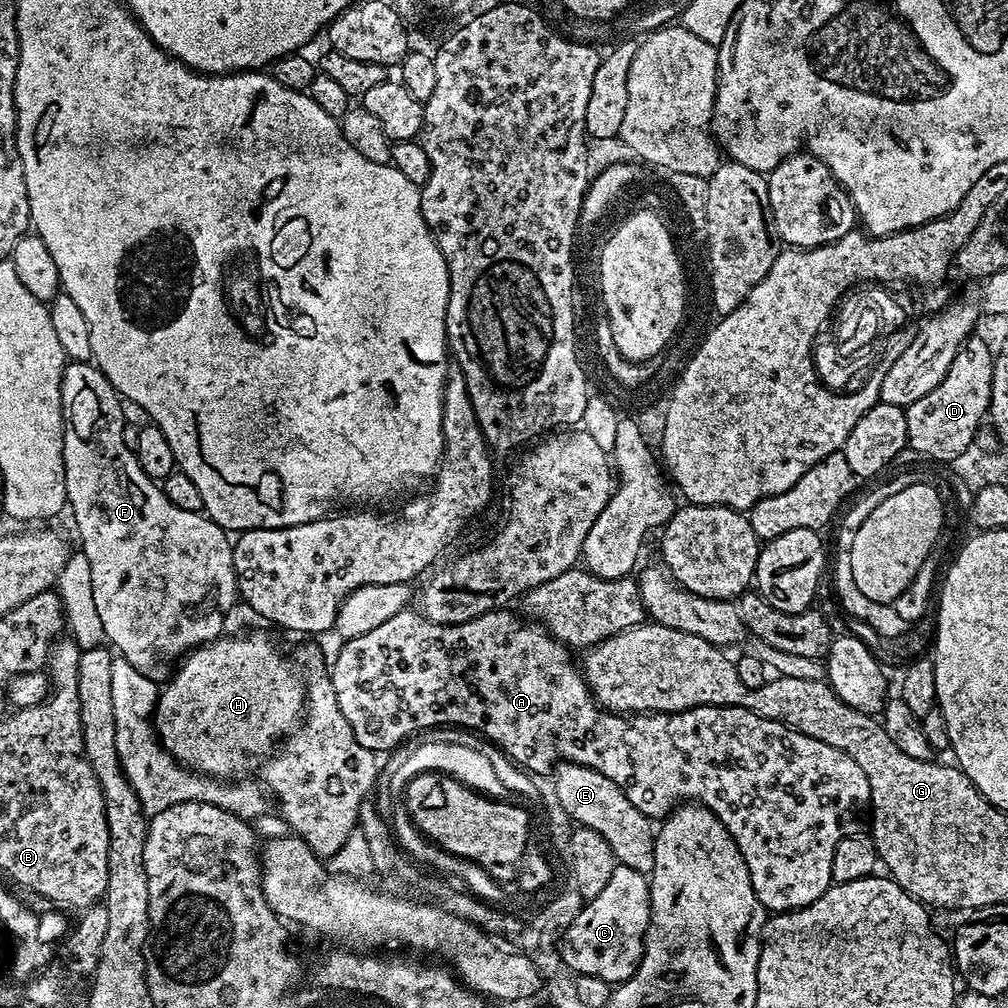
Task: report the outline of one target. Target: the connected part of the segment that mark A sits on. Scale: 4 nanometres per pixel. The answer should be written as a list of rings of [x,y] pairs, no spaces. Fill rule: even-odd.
[[[415,610],[402,611],[392,618],[382,623],[382,626],[377,626],[374,630],[370,630],[368,634],[362,634],[361,637],[356,637],[353,640],[345,640],[340,644],[340,653],[336,656],[336,661],[333,662],[332,668],[330,664],[330,675],[332,678],[332,685],[334,686],[334,698],[338,698],[338,706],[342,710],[342,718],[346,718],[346,722],[350,722],[350,726],[354,730],[354,738],[358,738],[358,742],[362,742],[362,746],[366,746],[372,752],[377,754],[383,754],[391,750],[395,744],[403,745],[407,741],[408,736],[413,732],[418,731],[420,728],[426,727],[438,727],[443,726],[459,726],[463,729],[479,730],[492,744],[497,746],[504,752],[505,755],[520,768],[527,770],[529,773],[534,772],[548,772],[551,773],[555,769],[556,765],[563,762],[566,764],[581,764],[586,766],[590,770],[598,770],[598,774],[602,774],[606,778],[610,778],[610,782],[614,782],[614,786],[618,786],[622,790],[622,794],[626,794],[626,798],[630,798],[630,802],[634,802],[634,806],[638,806],[638,810],[642,810],[642,814],[647,816],[649,820],[653,822],[663,821],[664,817],[669,816],[672,809],[677,807],[681,802],[695,802],[701,804],[704,808],[716,815],[716,817],[723,822],[726,826],[726,830],[730,834],[730,838],[734,838],[734,842],[738,846],[738,850],[742,854],[742,858],[746,862],[746,866],[750,870],[750,882],[754,886],[754,894],[758,898],[758,902],[762,902],[762,906],[769,913],[775,914],[777,912],[793,912],[799,908],[805,908],[814,903],[818,898],[822,898],[822,894],[827,888],[832,887],[832,871],[830,870],[830,862],[834,862],[834,846],[838,846],[838,842],[842,842],[844,836],[849,836],[855,832],[861,831],[862,824],[860,824],[860,815],[867,813],[870,808],[870,782],[866,782],[866,774],[862,774],[862,766],[858,766],[858,762],[854,762],[854,758],[850,758],[850,754],[846,754],[842,750],[838,750],[834,746],[826,746],[826,742],[822,742],[818,738],[813,736],[807,736],[802,734],[798,730],[788,728],[782,722],[774,722],[770,718],[762,718],[758,714],[754,714],[750,710],[745,708],[719,708],[718,706],[702,706],[701,708],[691,708],[685,712],[645,712],[643,714],[621,714],[619,712],[609,712],[608,709],[600,707],[596,702],[596,697],[588,688],[587,682],[585,682],[581,669],[572,665],[572,660],[569,649],[560,641],[555,640],[553,636],[544,629],[543,624],[529,620],[523,615],[508,612],[512,610],[497,610],[494,612],[487,612],[482,614],[478,618],[474,618],[470,622],[462,622],[461,624],[432,624],[428,619],[424,617],[423,611]]]

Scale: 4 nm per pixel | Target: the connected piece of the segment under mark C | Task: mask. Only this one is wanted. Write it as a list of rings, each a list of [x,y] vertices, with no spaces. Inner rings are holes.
[[[617,864],[602,894],[583,905],[577,917],[563,933],[562,960],[573,968],[576,976],[602,978],[607,984],[615,986],[623,984],[636,973],[640,957],[644,955],[648,921],[652,919],[649,883],[649,877],[645,873],[630,870],[630,866]]]

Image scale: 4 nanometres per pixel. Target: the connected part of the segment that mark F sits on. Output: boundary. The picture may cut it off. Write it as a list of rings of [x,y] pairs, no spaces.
[[[65,363],[60,387],[60,401],[64,415],[64,477],[68,495],[67,507],[70,512],[72,508],[72,516],[76,519],[76,532],[80,535],[81,549],[79,548],[79,551],[83,555],[84,562],[90,566],[90,579],[94,585],[94,607],[98,609],[98,618],[102,618],[105,641],[115,649],[120,658],[125,659],[130,666],[136,667],[139,674],[157,682],[164,682],[171,677],[177,661],[194,649],[203,648],[205,644],[211,644],[213,640],[218,640],[225,635],[224,623],[228,620],[227,612],[235,604],[238,604],[236,571],[232,557],[233,541],[230,539],[229,533],[218,527],[204,512],[178,510],[178,506],[174,506],[174,502],[170,502],[170,498],[166,498],[163,487],[157,481],[149,478],[142,470],[142,466],[138,466],[135,451],[128,448],[124,441],[126,425],[119,406],[120,400],[121,395],[117,392],[116,387],[105,378],[95,363]]]

